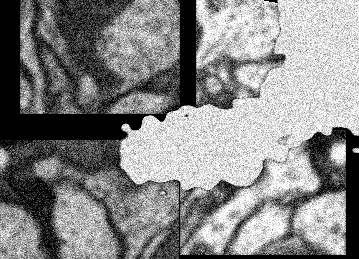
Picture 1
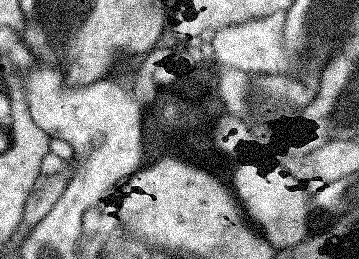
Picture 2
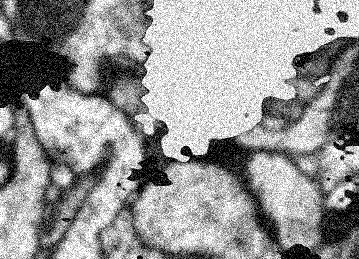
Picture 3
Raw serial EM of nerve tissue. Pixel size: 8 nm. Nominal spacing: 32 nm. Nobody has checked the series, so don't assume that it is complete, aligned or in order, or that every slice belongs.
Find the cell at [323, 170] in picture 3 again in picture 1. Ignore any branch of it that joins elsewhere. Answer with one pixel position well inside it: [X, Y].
[136, 213]

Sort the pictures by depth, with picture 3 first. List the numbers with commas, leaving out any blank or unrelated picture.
3, 2, 1

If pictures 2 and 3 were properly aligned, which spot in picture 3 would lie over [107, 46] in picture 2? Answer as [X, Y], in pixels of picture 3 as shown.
[103, 56]

